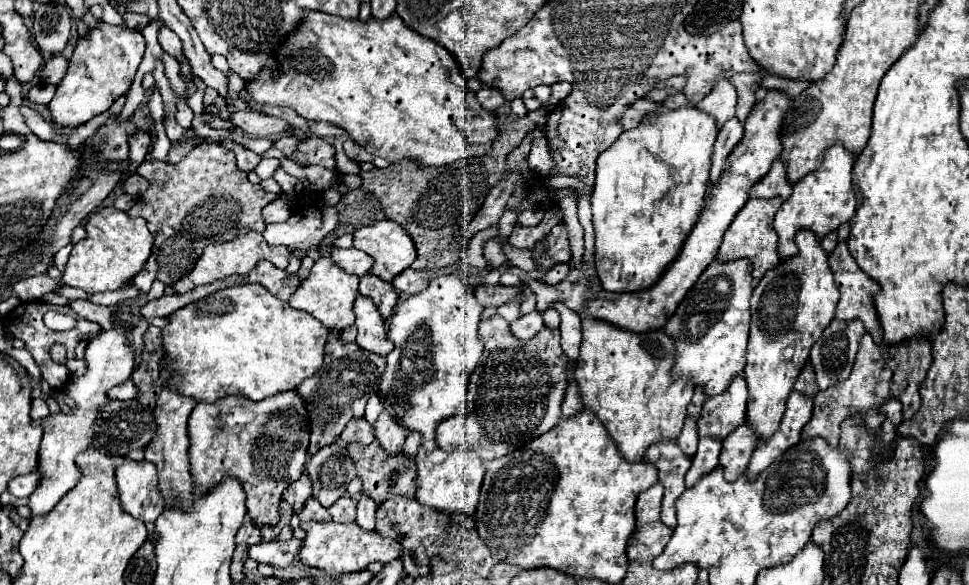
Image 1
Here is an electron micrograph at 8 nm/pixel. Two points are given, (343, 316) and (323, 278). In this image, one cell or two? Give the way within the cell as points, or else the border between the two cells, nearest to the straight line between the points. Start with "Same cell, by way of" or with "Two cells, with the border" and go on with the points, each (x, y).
Same cell, by way of (345, 304)

